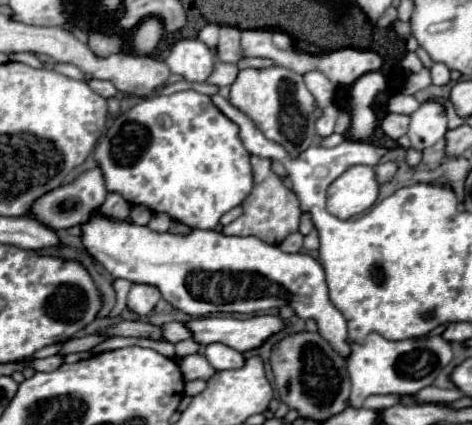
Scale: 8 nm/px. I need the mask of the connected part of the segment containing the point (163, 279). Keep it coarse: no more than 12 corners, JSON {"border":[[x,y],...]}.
{"border":[[95,213],[83,245],[175,309],[289,305],[347,359],[321,265],[257,237]]}

